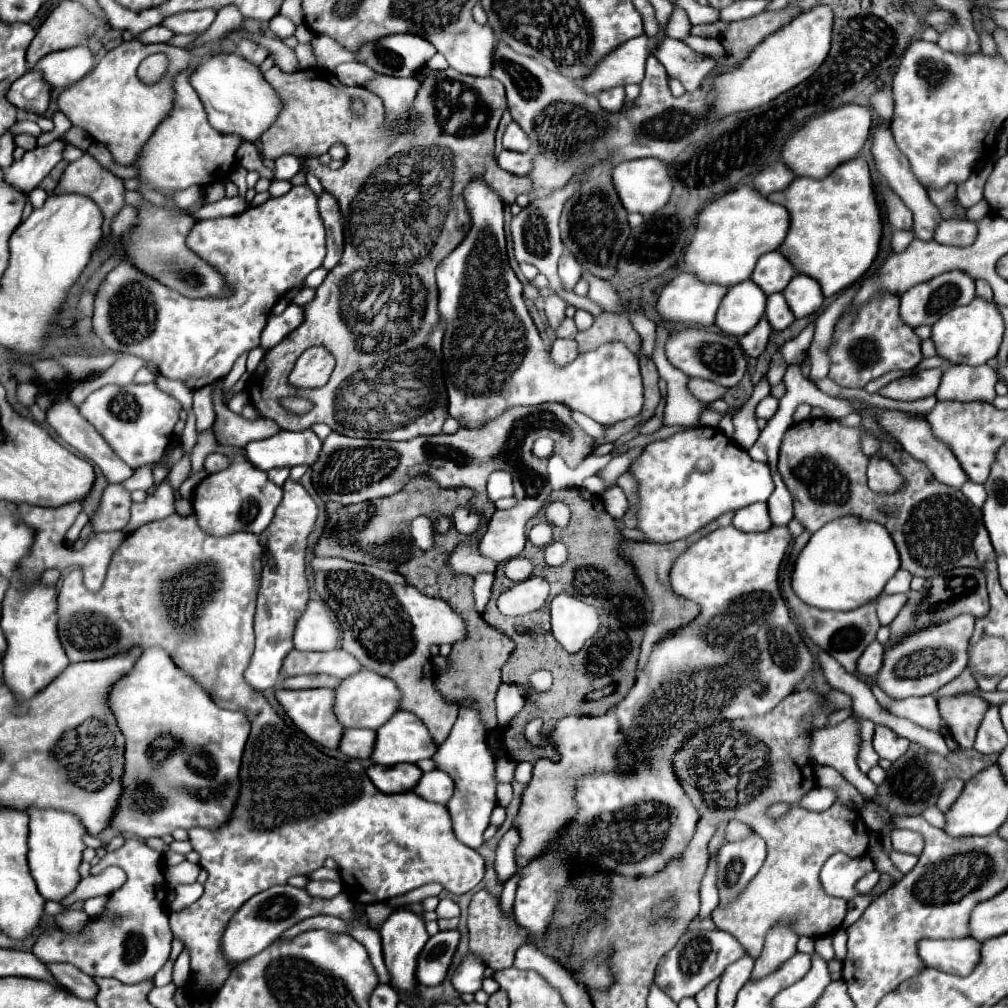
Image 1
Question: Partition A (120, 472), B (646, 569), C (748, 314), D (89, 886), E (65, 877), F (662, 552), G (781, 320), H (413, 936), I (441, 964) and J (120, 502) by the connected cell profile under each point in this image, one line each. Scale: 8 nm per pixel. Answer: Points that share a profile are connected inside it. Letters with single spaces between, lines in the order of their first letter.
A
B F
C
D
E
G
H
I
J

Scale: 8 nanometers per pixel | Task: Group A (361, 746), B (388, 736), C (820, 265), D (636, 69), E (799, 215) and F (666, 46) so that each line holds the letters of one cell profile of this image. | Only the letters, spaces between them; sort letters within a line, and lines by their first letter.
A
B
C E
D
F

